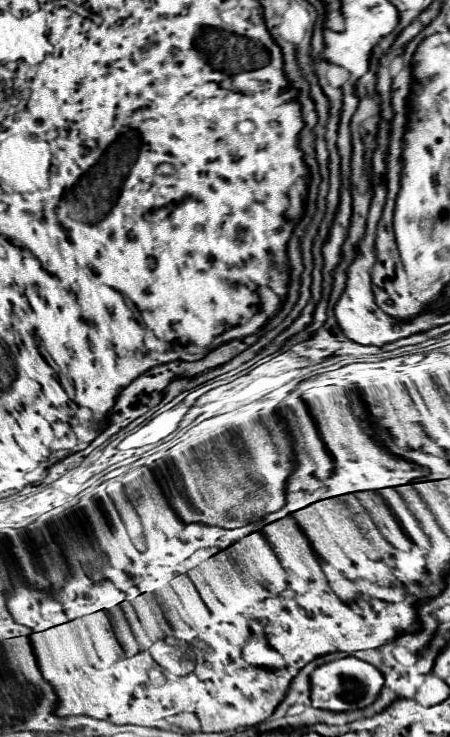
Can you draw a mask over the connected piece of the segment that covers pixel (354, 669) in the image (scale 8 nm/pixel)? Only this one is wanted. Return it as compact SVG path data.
M343 657L337 661L323 663L311 673L309 681L311 681L311 705L317 709L329 709L329 711L363 709L377 699L383 687L383 675L373 665L357 657Z

